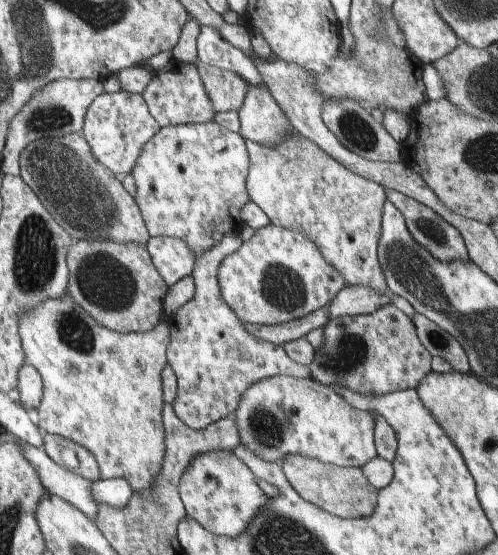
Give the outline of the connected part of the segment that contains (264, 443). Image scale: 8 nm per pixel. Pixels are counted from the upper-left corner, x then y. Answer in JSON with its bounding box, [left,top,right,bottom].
[231,376,375,468]

